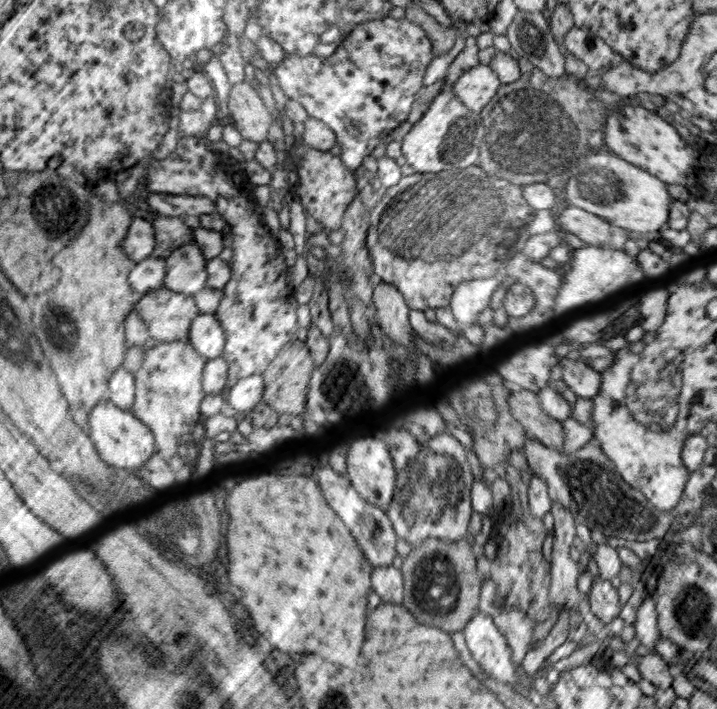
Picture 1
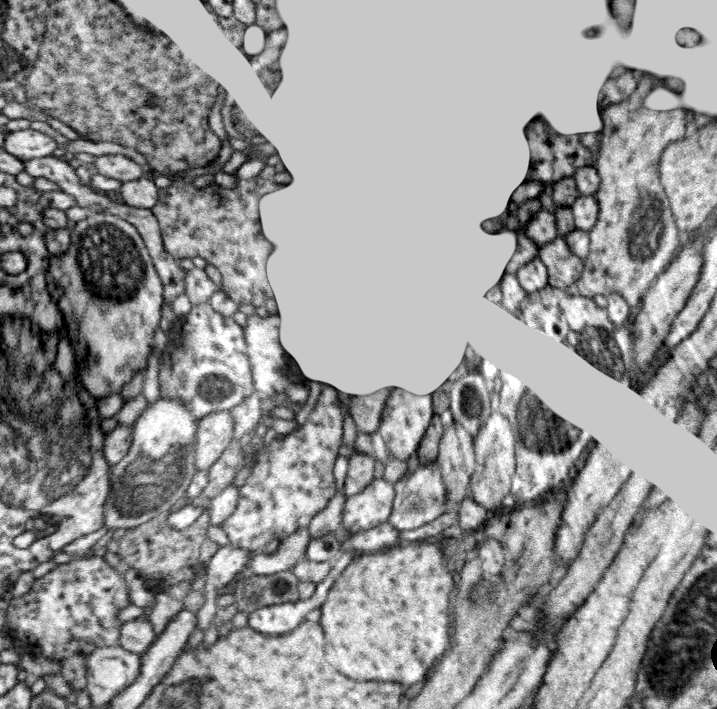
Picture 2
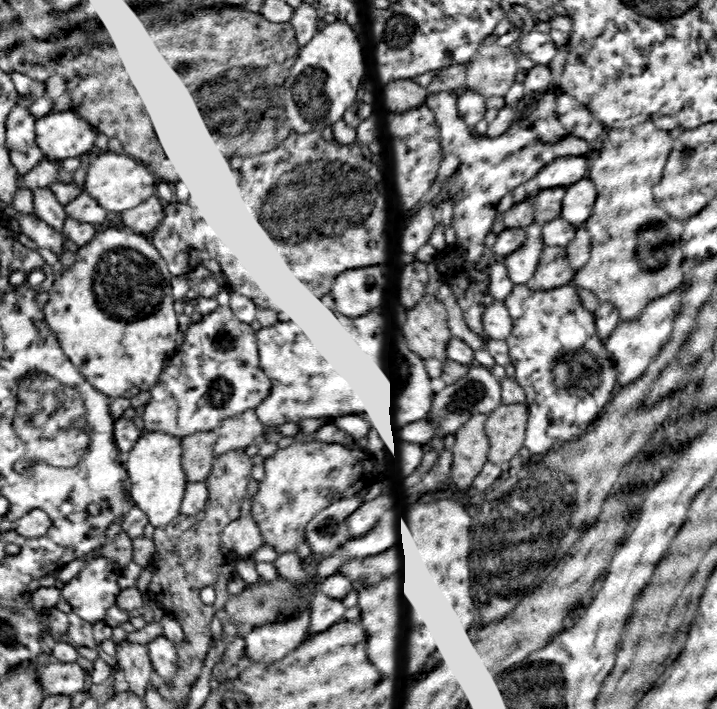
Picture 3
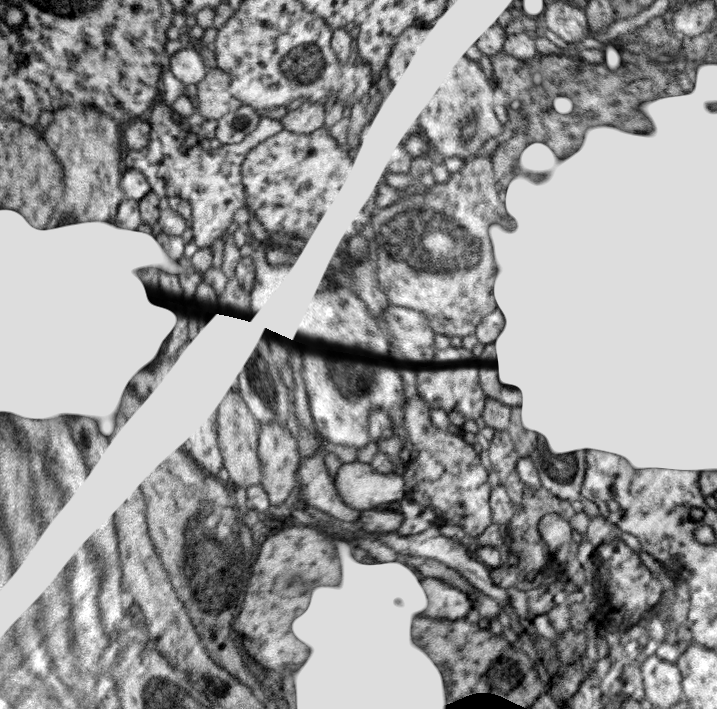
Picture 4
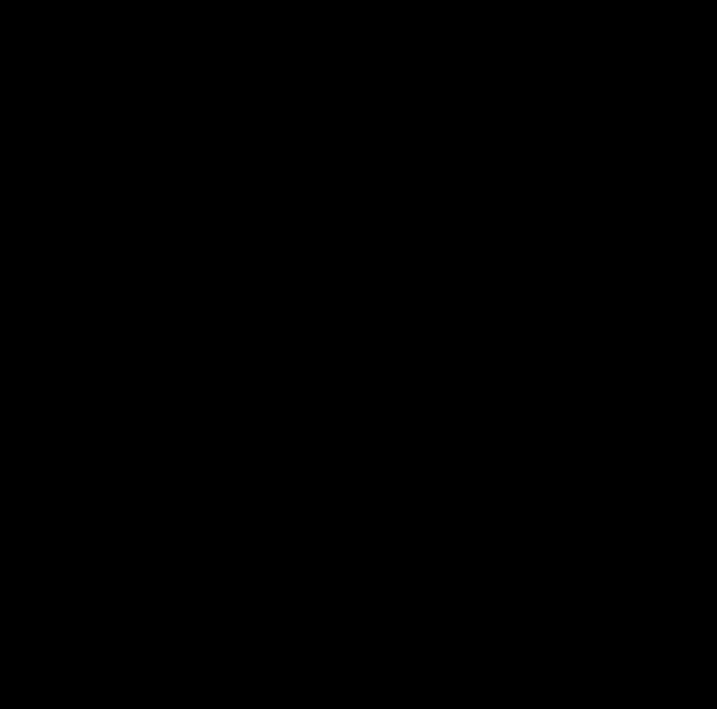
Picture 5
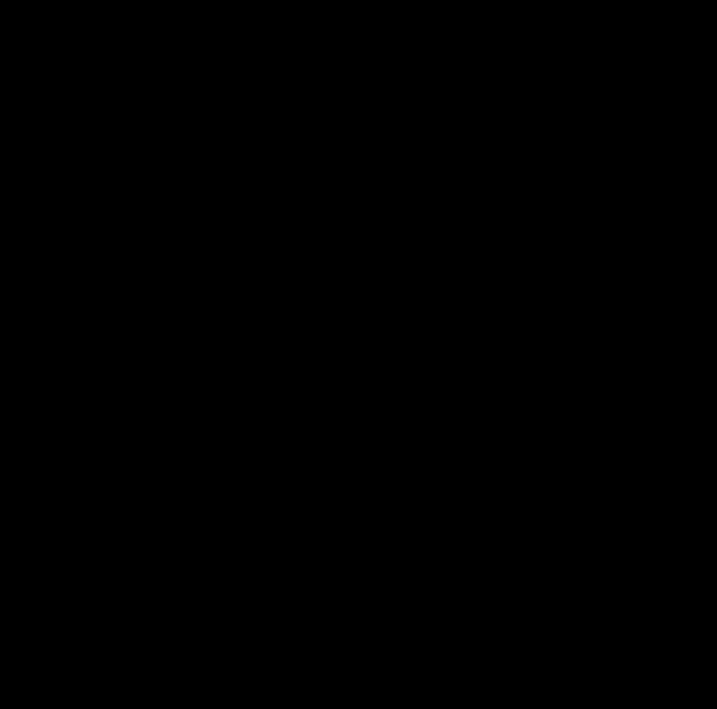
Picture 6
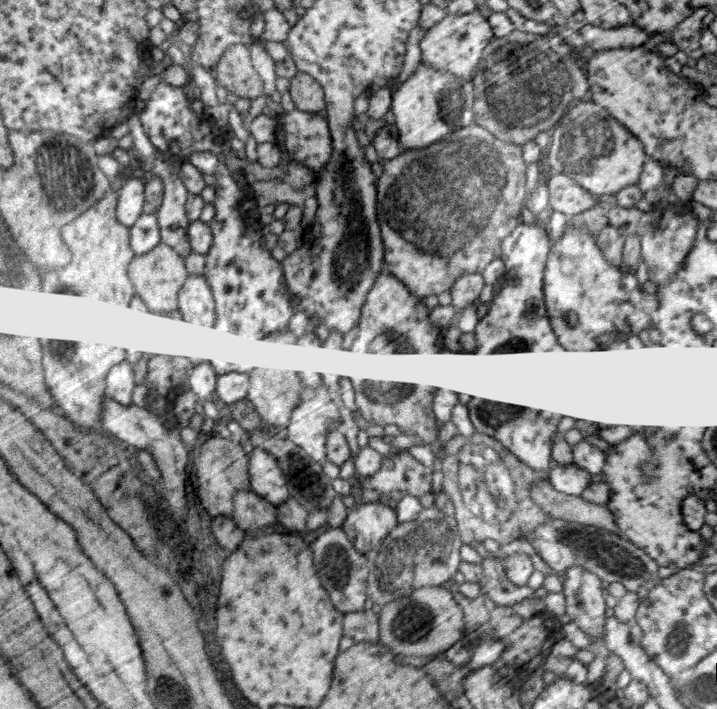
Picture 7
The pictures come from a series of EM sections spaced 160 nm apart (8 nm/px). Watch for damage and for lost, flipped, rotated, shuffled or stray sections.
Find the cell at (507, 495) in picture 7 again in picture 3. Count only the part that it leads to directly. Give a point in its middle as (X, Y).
(240, 432)

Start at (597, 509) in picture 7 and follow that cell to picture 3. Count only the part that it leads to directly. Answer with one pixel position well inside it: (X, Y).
(200, 449)

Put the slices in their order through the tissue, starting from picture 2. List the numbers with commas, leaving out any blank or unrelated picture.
2, 4, 3, 1, 7

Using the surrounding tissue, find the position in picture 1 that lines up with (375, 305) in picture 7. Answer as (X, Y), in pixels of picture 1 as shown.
(380, 325)

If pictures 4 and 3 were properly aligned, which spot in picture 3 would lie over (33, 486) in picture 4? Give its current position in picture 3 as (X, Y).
(690, 523)

